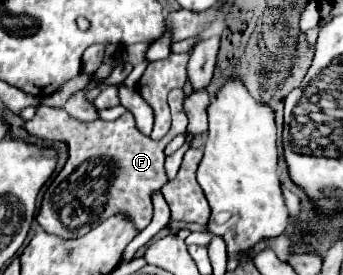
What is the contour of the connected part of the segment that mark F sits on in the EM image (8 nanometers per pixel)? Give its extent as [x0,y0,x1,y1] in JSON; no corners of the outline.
[25,89,187,239]

